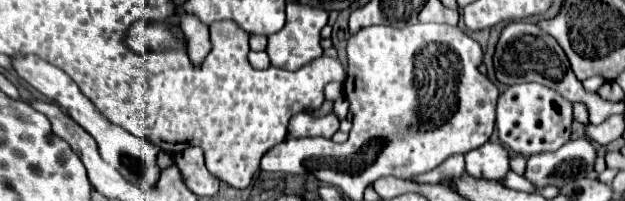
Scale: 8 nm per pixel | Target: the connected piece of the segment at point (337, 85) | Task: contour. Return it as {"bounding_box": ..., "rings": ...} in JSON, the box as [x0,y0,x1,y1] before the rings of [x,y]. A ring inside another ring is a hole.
{"bounding_box":[324,82,344,101],"rings":[[[331,82],[324,88],[324,96],[326,100],[335,101],[336,99],[343,97],[344,86],[340,82]]]}

